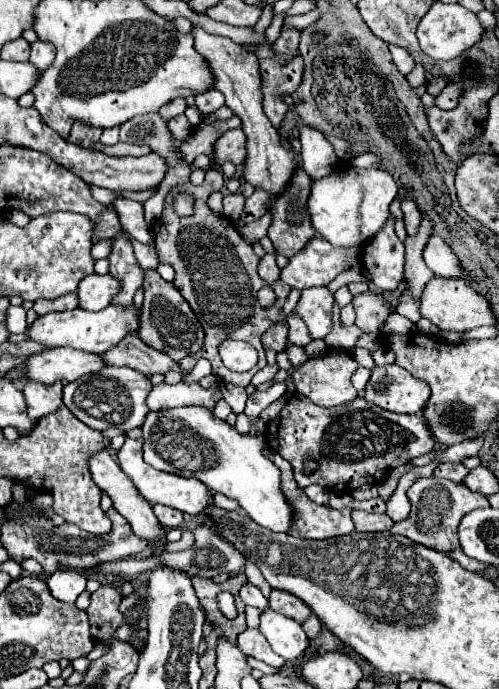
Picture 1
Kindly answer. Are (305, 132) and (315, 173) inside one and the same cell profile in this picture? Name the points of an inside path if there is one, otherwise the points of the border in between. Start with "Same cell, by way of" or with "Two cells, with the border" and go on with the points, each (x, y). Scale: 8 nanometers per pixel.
Same cell, by way of (309, 153)

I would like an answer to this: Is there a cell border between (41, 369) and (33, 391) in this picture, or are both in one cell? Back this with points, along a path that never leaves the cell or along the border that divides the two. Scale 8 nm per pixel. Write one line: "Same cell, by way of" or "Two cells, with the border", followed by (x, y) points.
Two cells, with the border (25, 380), (39, 381), (40, 383), (44, 383), (44, 385), (53, 385), (56, 381), (61, 381), (64, 384)

